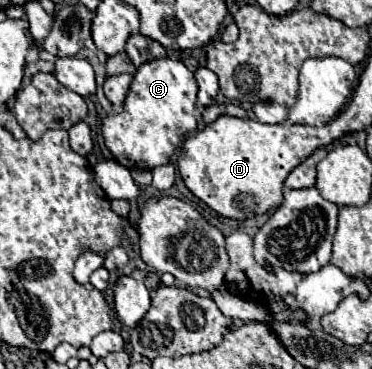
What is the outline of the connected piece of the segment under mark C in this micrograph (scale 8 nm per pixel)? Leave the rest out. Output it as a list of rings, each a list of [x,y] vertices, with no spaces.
[[[169,57],[147,61],[133,77],[123,113],[103,119],[101,129],[105,145],[125,167],[153,169],[169,163],[173,151],[191,131],[197,129],[197,121],[193,117],[195,95],[197,83],[193,71],[189,71],[181,61]]]

